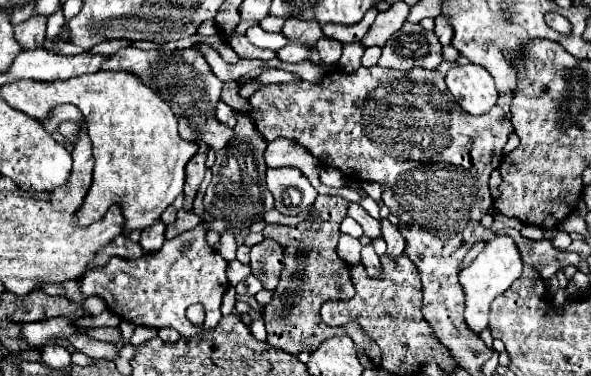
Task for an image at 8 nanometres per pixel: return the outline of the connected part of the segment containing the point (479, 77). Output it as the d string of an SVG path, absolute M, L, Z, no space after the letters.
M454 65L446 73L446 85L458 105L470 115L482 115L496 105L494 77L478 65Z

